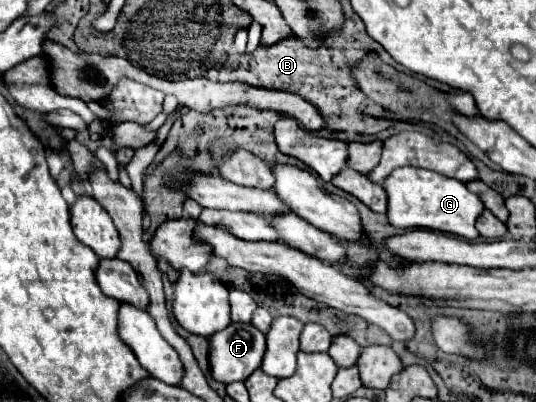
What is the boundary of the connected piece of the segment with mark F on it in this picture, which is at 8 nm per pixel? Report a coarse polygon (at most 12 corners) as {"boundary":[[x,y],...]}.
{"boundary":[[231,322],[209,338],[215,380],[245,380],[261,366],[265,334]]}

